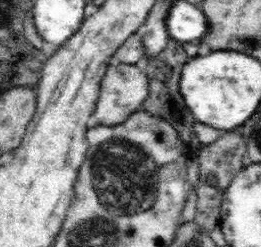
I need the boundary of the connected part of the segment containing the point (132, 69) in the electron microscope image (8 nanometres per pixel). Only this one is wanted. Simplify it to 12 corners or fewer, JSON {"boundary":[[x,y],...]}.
{"boundary":[[115,61],[93,114],[115,126],[143,110],[150,89],[142,65]]}

